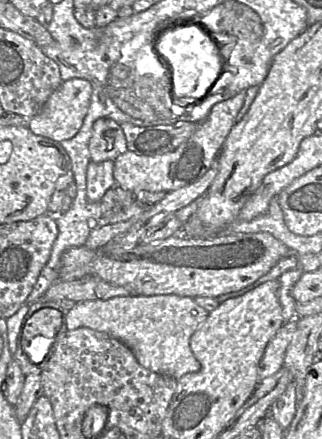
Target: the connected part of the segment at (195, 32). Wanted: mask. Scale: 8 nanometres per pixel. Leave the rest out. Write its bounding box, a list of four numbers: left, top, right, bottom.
[158,22,223,99]

